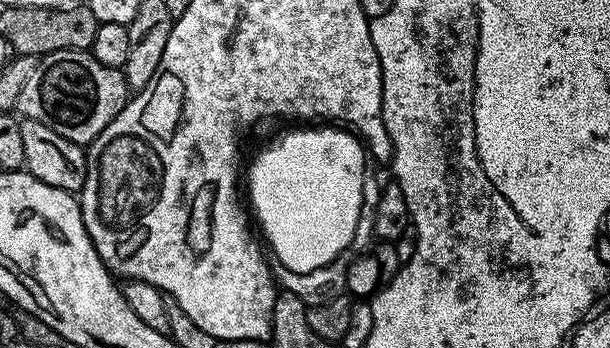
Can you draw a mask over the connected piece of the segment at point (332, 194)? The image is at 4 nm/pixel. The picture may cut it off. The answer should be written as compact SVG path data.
M316 127L289 128L292 129L289 133L274 138L246 169L246 197L262 237L264 232L266 245L268 240L267 248L272 248L274 257L284 258L288 265L298 270L324 264L348 237L352 237L356 205L360 205L360 169L366 164L365 146L351 132L340 127L312 128Z

